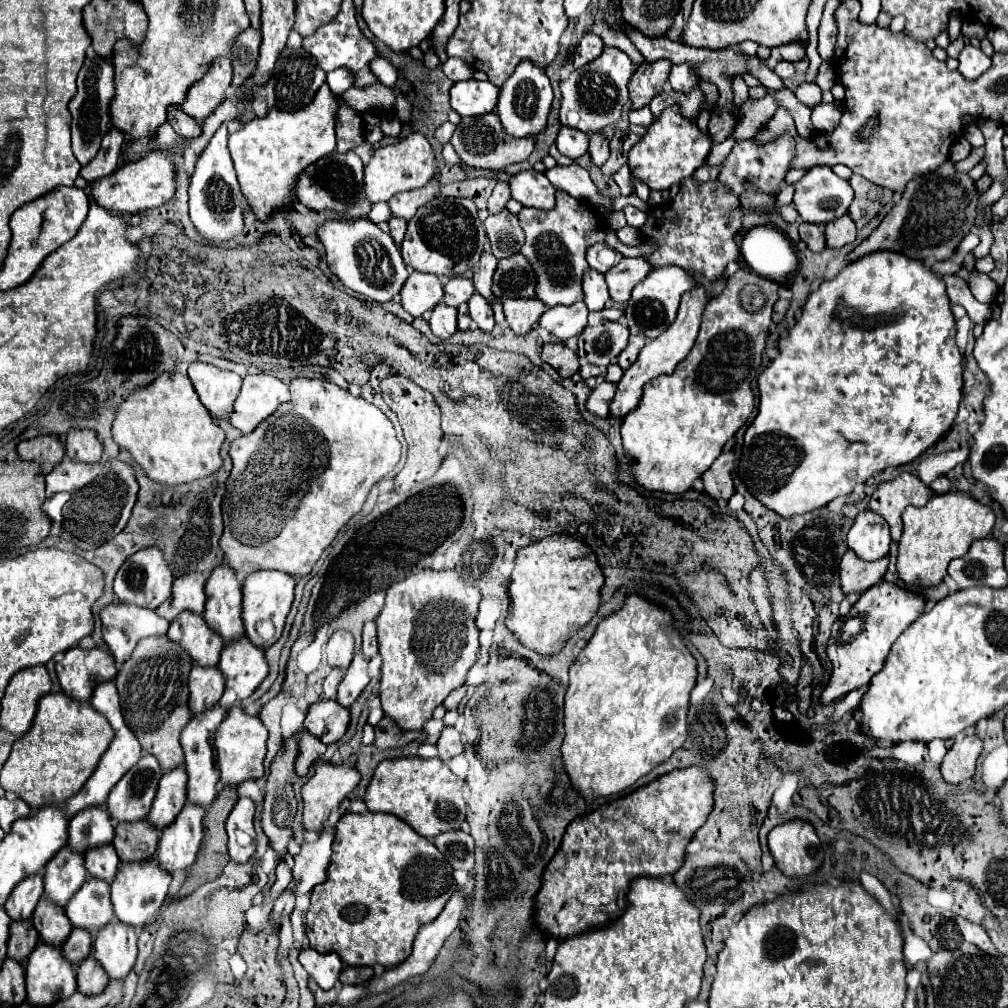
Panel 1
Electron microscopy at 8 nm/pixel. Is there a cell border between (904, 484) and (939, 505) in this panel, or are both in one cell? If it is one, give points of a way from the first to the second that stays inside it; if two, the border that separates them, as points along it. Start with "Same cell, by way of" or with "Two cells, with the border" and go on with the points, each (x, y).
Two cells, with the border (898, 543), (903, 532), (902, 514), (904, 510), (911, 505), (917, 507), (925, 506), (928, 500), (930, 500), (931, 495), (933, 495)

